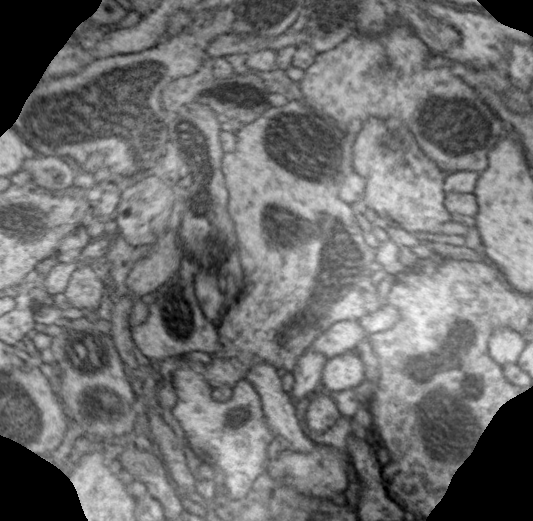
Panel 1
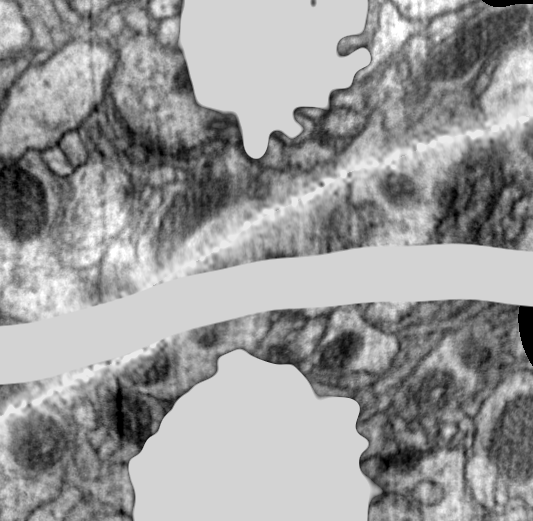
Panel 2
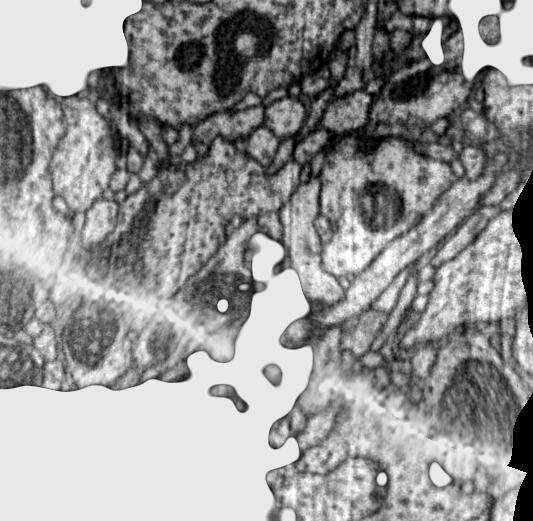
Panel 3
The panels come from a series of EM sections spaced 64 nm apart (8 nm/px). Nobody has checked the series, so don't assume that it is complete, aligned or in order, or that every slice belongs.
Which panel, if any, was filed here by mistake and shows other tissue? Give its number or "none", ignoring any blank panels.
none

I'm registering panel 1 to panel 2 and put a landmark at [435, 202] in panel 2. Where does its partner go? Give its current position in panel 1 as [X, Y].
[205, 444]

